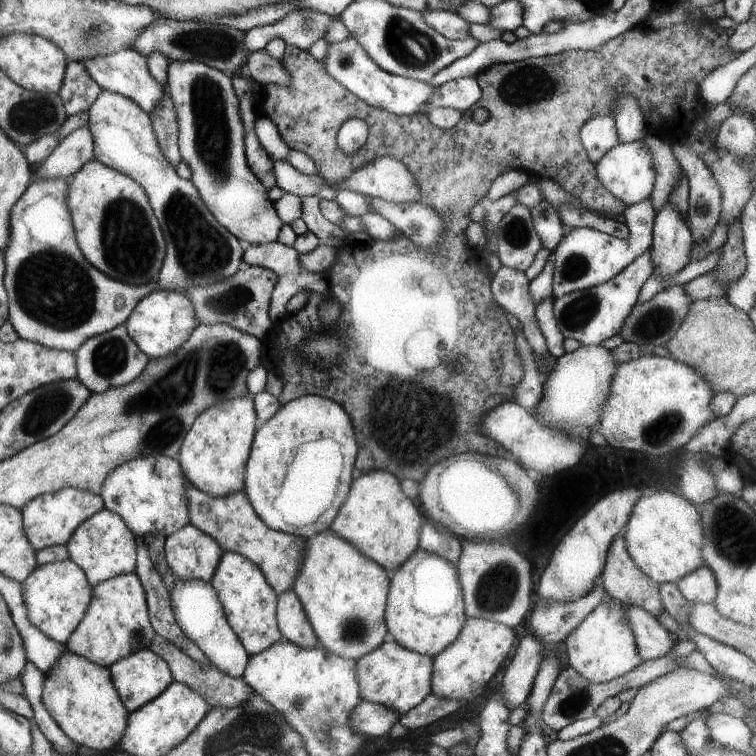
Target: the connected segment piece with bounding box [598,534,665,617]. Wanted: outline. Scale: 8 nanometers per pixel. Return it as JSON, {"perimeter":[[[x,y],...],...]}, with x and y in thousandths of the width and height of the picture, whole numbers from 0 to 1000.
{"perimeter":[[[823,706],[816,708],[815,713],[810,714],[803,731],[799,754],[791,766],[796,770],[803,786],[824,799],[841,799],[854,810],[860,810],[862,815],[869,816],[880,806],[876,802],[876,794],[873,794],[873,780],[870,780],[873,771],[865,770],[841,749],[841,743],[831,733],[828,714],[825,714]]]}

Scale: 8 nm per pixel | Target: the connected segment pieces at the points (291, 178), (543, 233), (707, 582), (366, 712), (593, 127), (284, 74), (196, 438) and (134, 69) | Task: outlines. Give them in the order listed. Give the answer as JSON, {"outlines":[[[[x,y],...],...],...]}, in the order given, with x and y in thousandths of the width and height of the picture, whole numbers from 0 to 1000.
{"outlines":[[[[360,212],[360,220],[362,233],[365,233],[365,245],[378,255],[386,255],[396,261],[415,259],[423,254],[426,243],[437,246],[421,226],[418,233],[407,233],[374,212]]],[[[720,263],[709,272],[701,274],[701,283],[704,283],[708,306],[716,315],[718,325],[725,331],[734,331],[749,308],[749,302],[743,296],[735,275]]],[[[934,746],[929,751],[907,759],[905,765],[899,765],[896,770],[896,776],[906,792],[919,799],[944,799],[947,783],[950,783],[944,757]]],[[[476,927],[474,934],[463,942],[460,960],[479,971],[481,976],[508,974],[522,955],[526,955],[530,944],[492,929]]],[[[783,153],[767,169],[770,193],[786,217],[817,189],[817,176],[811,153]]],[[[349,65],[333,67],[321,93],[331,98],[333,106],[343,110],[345,115],[365,111],[365,114],[381,116],[386,108],[381,93],[373,85],[373,78],[365,79],[365,75],[357,74]]],[[[329,521],[270,542],[242,582],[234,604],[246,635],[278,656],[304,656],[324,644],[325,610],[340,570],[336,528]]],[[[176,65],[157,66],[151,71],[143,71],[143,74],[124,74],[119,79],[108,79],[107,83],[122,102],[122,106],[128,108],[135,119],[143,119],[143,122],[172,130],[196,151],[201,151],[201,146],[209,140],[214,127],[221,123],[221,116],[217,116],[214,111],[209,111],[201,103],[194,87],[194,75]]]]}

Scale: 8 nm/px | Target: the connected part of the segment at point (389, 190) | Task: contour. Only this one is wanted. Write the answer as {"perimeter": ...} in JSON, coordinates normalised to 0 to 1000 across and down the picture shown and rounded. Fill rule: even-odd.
{"perimeter":[[[505,206],[497,214],[484,217],[466,225],[466,230],[455,241],[447,241],[443,249],[474,253],[524,269],[556,262],[553,249],[548,246],[548,230],[534,214],[526,214],[519,206]]]}

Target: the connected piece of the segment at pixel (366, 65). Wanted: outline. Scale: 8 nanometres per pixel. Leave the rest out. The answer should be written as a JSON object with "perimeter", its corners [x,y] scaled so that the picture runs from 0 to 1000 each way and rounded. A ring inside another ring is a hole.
{"perimeter":[[[467,48],[455,50],[452,56],[434,58],[427,85],[431,87],[431,95],[444,108],[450,108],[476,132],[526,153],[545,153],[553,149],[556,140],[561,140],[577,119],[577,114],[566,111],[565,107],[538,104],[508,95],[503,87],[497,87],[497,82],[484,71],[481,62],[476,61]]]}

